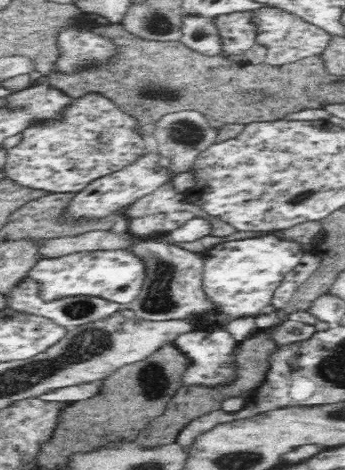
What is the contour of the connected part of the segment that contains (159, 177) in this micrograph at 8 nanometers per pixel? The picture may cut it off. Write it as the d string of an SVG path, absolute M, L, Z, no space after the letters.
M150 151L141 155L134 163L127 165L116 171L92 181L85 189L73 195L73 199L68 203L60 216L55 220L56 224L62 227L89 227L94 221L102 221L106 217L112 217L114 213L123 213L130 205L136 203L138 199L152 194L160 186L172 183L174 190L186 194L188 190L193 190L194 176L191 171L168 170L168 167L161 167L158 164L162 157L159 151Z

